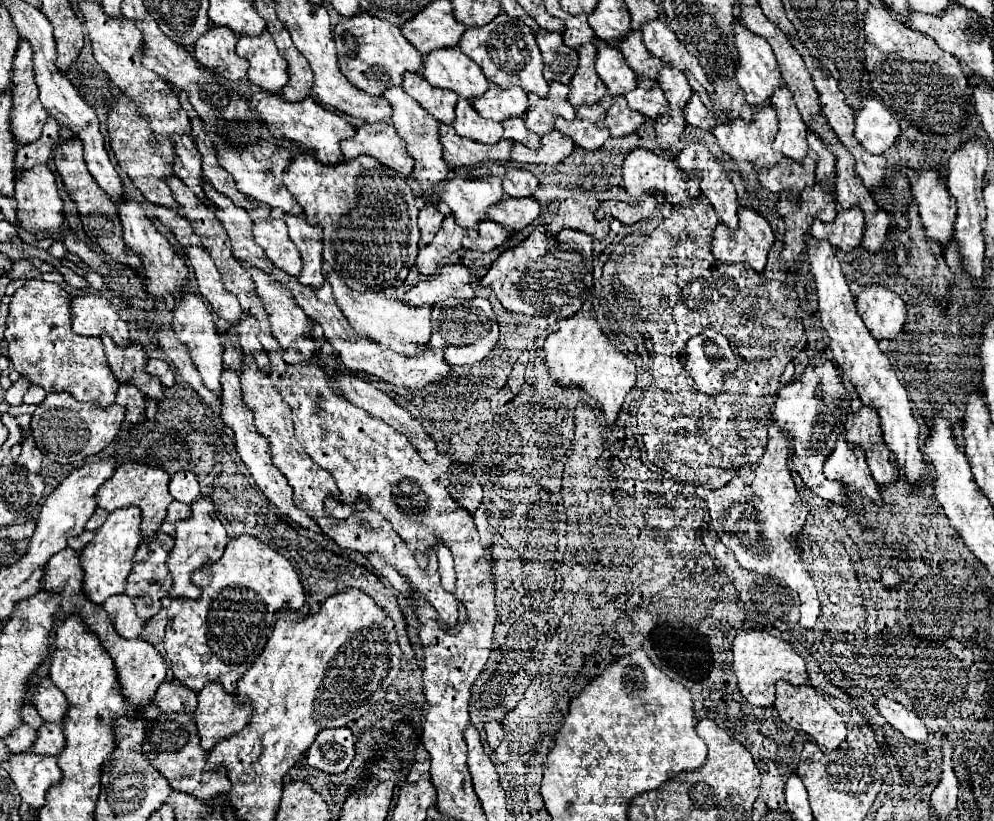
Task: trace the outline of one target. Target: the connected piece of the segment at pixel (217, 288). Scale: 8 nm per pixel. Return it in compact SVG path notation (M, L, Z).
M188 245L184 247L186 259L190 261L194 275L196 275L196 283L198 283L198 291L200 295L210 303L212 311L226 321L240 321L246 317L246 313L240 309L238 299L228 293L220 281L220 273L214 267L208 251L204 247L196 247L196 245Z

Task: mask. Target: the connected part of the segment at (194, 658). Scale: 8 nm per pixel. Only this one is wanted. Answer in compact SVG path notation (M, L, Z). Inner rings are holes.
M250 535L230 539L222 559L194 571L192 583L202 587L198 599L172 599L168 605L164 645L172 673L192 691L200 691L206 683L220 683L234 695L238 679L272 635L274 615L302 609L304 587L288 559Z

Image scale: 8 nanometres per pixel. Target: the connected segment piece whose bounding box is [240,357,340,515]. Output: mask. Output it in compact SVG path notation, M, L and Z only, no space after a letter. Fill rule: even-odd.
M246 357L242 359L240 387L242 387L242 397L244 397L246 405L254 411L256 429L260 431L260 435L264 435L270 441L270 451L272 451L274 465L284 473L284 477L288 479L290 487L294 489L294 505L300 507L302 511L306 511L308 515L310 515L310 511L324 511L324 499L328 495L334 495L334 497L340 495L338 489L336 489L334 479L328 475L328 471L318 467L310 459L310 455L306 455L306 451L302 451L302 445L294 437L290 407L282 401L280 393L274 389L270 377L266 377L258 369L256 371L248 369L248 359Z

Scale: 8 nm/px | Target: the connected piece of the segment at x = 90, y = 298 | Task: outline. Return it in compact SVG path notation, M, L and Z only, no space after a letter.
M88 289L82 293L72 299L72 329L82 337L110 335L116 345L130 345L130 329L112 303Z

